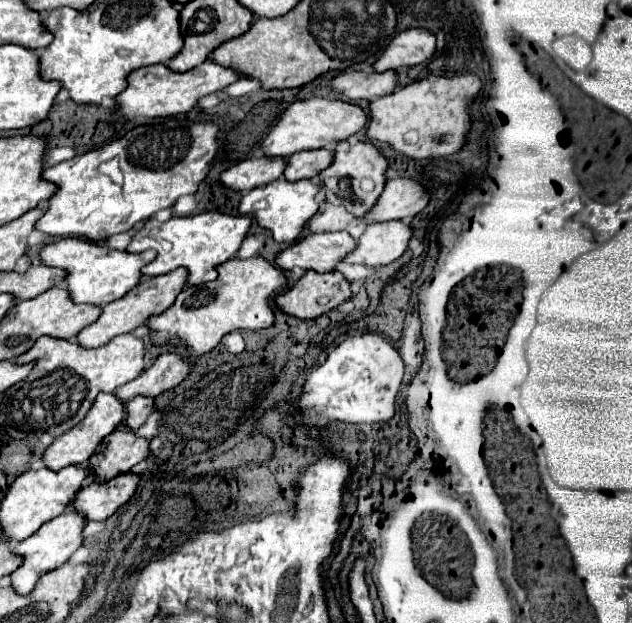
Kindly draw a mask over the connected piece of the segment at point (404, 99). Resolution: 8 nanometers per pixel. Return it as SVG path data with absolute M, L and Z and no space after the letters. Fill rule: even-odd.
M476 74L460 76L428 76L408 86L396 88L392 94L382 96L370 104L372 120L368 120L368 138L388 142L394 150L418 158L444 158L464 148L466 136L472 128L470 102L480 92L482 82Z

